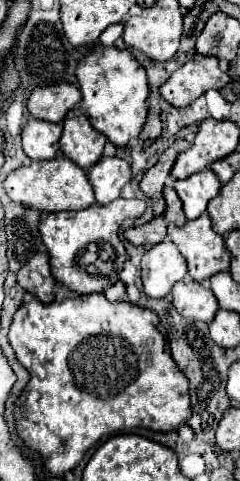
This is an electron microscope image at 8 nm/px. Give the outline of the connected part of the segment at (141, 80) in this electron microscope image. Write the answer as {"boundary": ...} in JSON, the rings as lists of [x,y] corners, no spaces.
{"boundary":[[[97,45],[77,67],[77,81],[81,85],[81,111],[89,117],[91,125],[105,133],[115,147],[127,147],[127,143],[143,131],[147,121],[147,97],[149,85],[145,69],[127,51],[117,47]]]}

